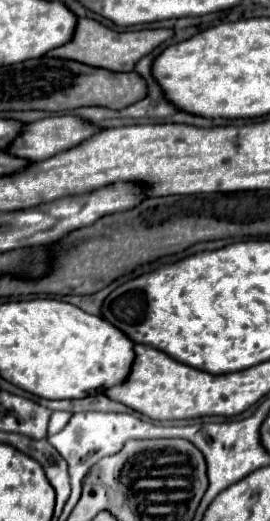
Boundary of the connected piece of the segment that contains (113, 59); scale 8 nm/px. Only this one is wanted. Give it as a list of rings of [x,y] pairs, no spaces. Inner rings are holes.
[[[78,19],[74,37],[66,45],[56,47],[50,53],[46,53],[46,57],[72,59],[72,61],[80,61],[84,65],[110,69],[110,71],[132,71],[140,57],[148,55],[152,49],[156,49],[162,41],[166,41],[170,37],[172,37],[170,29],[142,29],[142,31],[116,33],[112,29],[106,29],[104,25],[100,25],[94,19]]]

